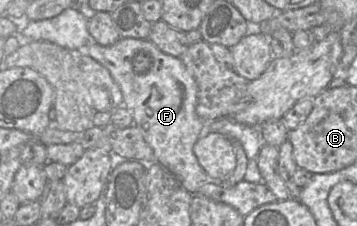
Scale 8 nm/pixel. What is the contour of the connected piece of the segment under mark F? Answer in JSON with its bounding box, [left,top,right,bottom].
[84,36,214,196]

